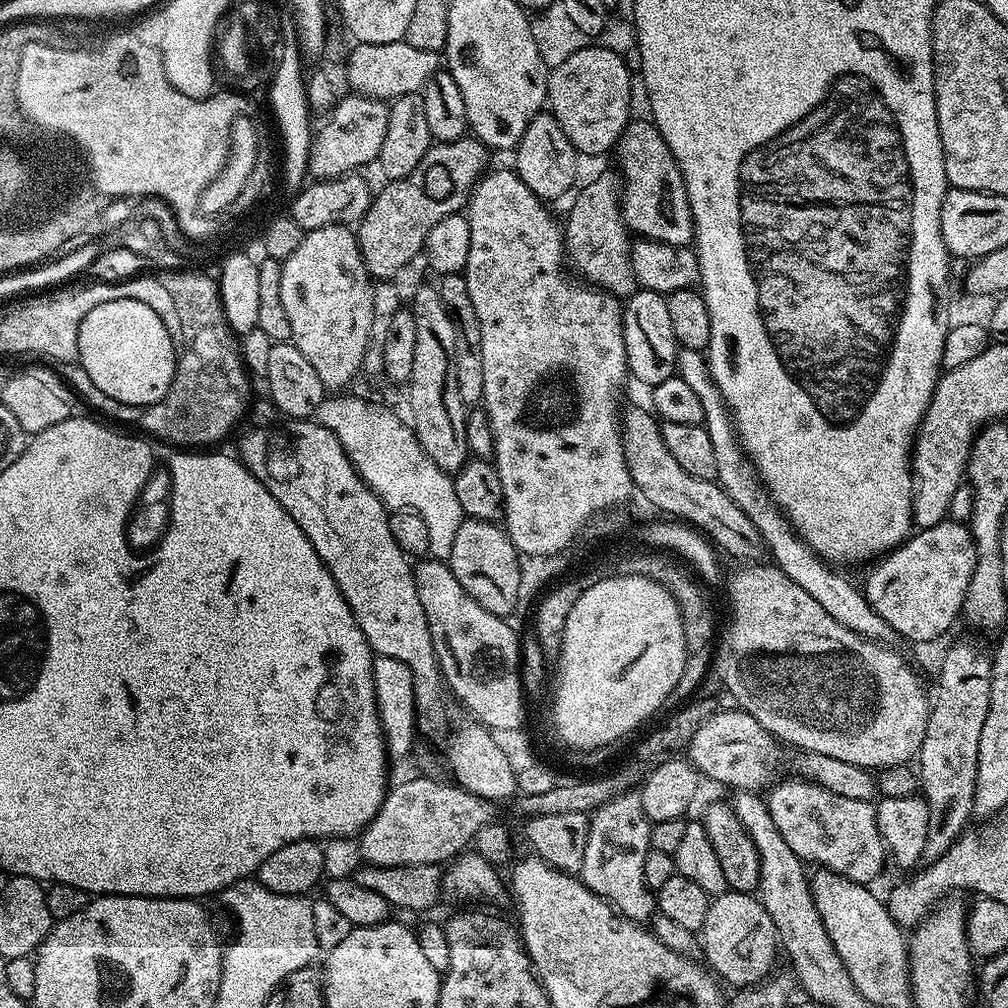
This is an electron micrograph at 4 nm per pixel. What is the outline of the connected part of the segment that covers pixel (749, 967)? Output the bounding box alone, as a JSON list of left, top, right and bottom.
[698,890,778,986]

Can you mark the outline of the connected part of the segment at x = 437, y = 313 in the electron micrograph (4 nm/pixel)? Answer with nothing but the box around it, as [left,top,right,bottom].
[406,287,470,474]

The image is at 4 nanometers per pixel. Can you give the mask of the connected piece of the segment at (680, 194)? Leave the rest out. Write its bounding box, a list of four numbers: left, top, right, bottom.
[614,119,696,248]

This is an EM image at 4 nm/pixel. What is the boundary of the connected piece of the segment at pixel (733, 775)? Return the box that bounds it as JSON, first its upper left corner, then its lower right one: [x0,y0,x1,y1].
[686,710,781,793]

